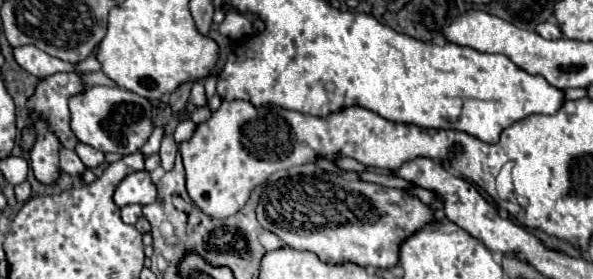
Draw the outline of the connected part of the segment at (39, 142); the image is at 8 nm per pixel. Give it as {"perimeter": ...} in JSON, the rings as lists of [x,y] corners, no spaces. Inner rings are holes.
{"perimeter":[[[43,118],[35,122],[35,134],[35,144],[31,148],[31,168],[39,182],[53,184],[59,176],[59,138],[49,130],[49,122]]]}

